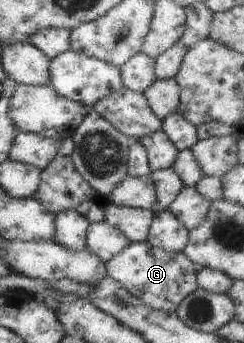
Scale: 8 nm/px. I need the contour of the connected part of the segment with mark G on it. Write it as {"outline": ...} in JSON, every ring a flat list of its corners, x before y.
{"outline":[[145,240,129,243,124,250,103,264,105,274,124,287,133,297,147,307,164,311,175,311,180,301,198,288,196,271,198,266,190,262,184,253,162,250,149,245]]}

